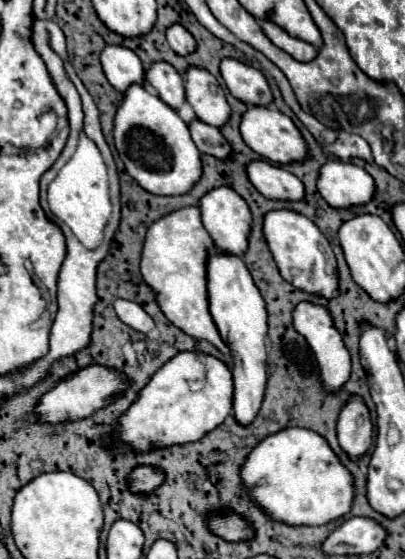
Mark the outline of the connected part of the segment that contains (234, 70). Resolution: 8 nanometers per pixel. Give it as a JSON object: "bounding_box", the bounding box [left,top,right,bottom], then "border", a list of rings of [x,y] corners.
{"bounding_box":[220,59,272,105],"border":[[[222,59],[220,73],[228,91],[246,105],[266,105],[272,101],[266,77],[252,65],[238,59]]]}

